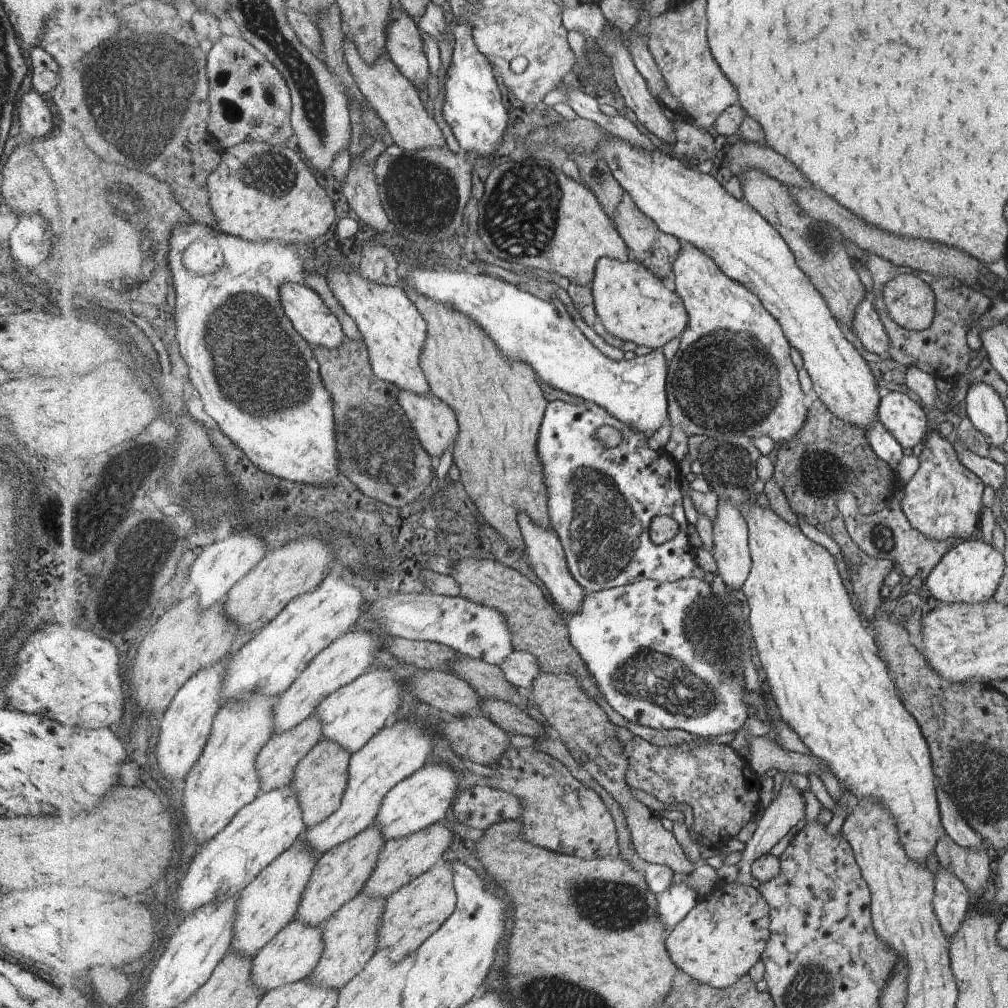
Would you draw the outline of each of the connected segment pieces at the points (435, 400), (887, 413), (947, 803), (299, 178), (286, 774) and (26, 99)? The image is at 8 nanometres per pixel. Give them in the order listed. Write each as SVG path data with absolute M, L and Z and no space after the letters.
M401 390L398 401L431 456L440 457L447 449L453 451L460 426L450 404L432 392L420 395L405 390Z
M883 392L877 418L903 448L923 442L927 420L917 402L903 392Z
M938 786L939 812L942 812L942 823L945 834L956 842L961 848L981 849L983 844L979 834L975 832L961 816L957 805L950 799L949 793Z
M245 141L228 148L223 155L223 164L208 180L211 191L211 206L218 218L217 231L244 238L248 241L280 241L284 244L305 245L324 237L337 218L336 204L323 188L321 175L307 166L299 152L286 145L270 145L259 141Z
M313 714L309 719L285 731L281 736L273 736L269 739L256 760L259 774L262 777L262 792L274 791L293 784L298 764L323 738L323 723Z
M30 90L21 97L18 114L20 130L28 134L30 139L39 138L54 131L49 103L35 90Z

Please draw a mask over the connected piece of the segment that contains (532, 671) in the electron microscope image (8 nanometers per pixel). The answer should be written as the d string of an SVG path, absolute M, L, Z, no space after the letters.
M514 650L501 668L506 677L522 690L533 688L535 679L541 674L539 659L527 651Z

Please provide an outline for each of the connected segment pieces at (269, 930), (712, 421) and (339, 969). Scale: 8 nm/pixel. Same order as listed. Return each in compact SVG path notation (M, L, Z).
M301 839L293 847L279 855L247 888L239 894L236 910L236 933L231 951L248 957L256 957L296 916L304 892L310 883L320 856Z
M682 242L682 252L675 261L673 272L675 276L675 291L682 296L686 304L686 308L690 314L690 322L687 330L681 336L678 351L674 354L668 365L669 423L672 430L664 451L678 464L687 456L687 452L689 452L689 436L693 434L721 437L727 437L730 434L743 434L754 439L767 435L771 438L771 442L780 442L780 444L789 442L802 430L804 424L808 422L810 400L808 400L805 392L803 392L802 384L799 384L797 368L793 366L793 360L791 360L791 343L787 338L786 332L783 330L782 324L765 308L763 301L754 292L751 292L751 289L748 289L743 283L727 276L722 271L722 268L719 268L716 260L713 260L709 254L694 244Z
M361 892L324 924L326 949L315 972L311 974L312 981L321 986L342 989L367 966L379 950L380 928L386 911L386 900L385 897L367 896Z

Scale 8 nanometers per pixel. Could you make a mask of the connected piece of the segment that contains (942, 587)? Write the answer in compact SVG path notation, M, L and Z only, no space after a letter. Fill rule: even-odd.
M981 537L964 538L941 555L922 580L929 594L941 603L982 603L993 598L1003 574L1003 557L997 550L981 542Z

